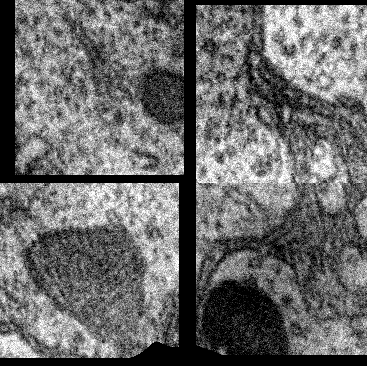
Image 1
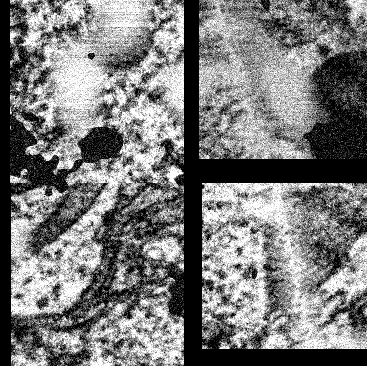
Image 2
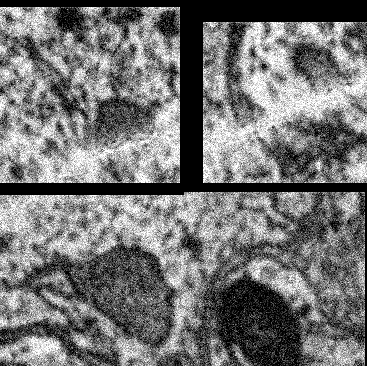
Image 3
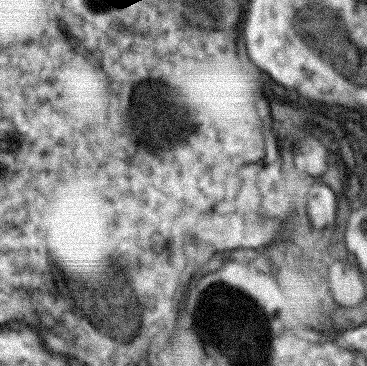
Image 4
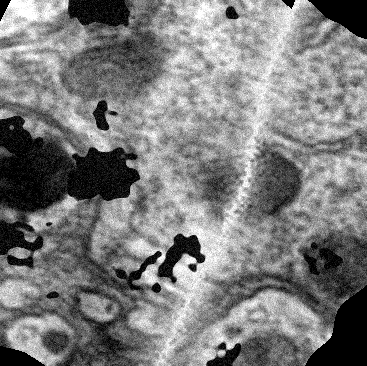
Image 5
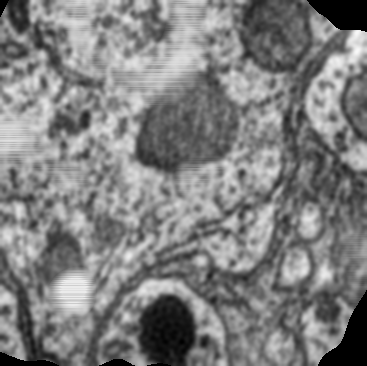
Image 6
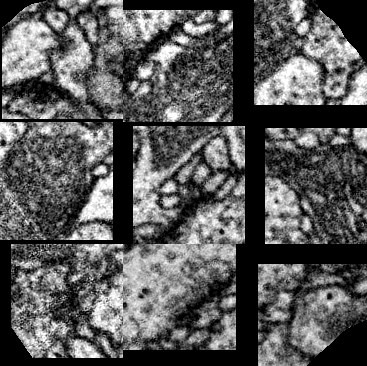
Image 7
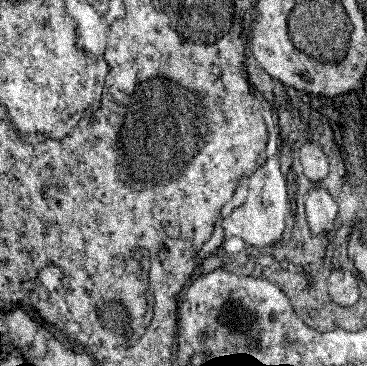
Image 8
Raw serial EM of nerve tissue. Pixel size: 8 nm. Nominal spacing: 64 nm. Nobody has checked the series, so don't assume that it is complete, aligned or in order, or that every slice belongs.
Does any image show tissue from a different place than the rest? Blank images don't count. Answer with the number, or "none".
7

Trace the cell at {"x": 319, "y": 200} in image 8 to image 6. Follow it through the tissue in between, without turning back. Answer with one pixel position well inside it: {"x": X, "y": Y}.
{"x": 296, "y": 267}

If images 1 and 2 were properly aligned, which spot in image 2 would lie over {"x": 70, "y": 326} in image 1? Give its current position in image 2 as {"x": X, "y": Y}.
{"x": 356, "y": 258}

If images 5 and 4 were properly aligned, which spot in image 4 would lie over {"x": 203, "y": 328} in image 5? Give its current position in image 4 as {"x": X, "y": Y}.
{"x": 316, "y": 99}

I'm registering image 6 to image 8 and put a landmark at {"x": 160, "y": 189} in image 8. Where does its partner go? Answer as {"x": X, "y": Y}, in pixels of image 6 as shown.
{"x": 160, "y": 178}

